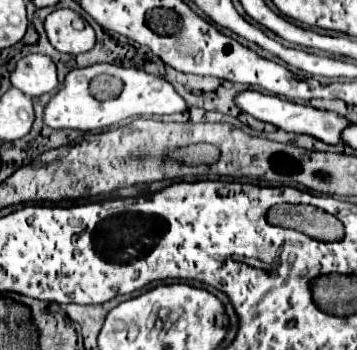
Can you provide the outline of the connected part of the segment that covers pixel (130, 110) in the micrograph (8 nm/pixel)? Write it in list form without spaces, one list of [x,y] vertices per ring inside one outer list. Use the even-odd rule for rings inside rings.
[[[91,65],[85,69],[73,69],[63,83],[63,89],[51,97],[43,111],[43,123],[49,129],[79,129],[97,131],[117,125],[131,117],[151,117],[151,115],[171,115],[185,111],[185,101],[175,93],[173,85],[161,77],[149,75],[141,69],[123,69],[117,65]],[[91,81],[103,85],[103,93],[89,91]],[[115,81],[121,83],[119,93],[115,93]]]

